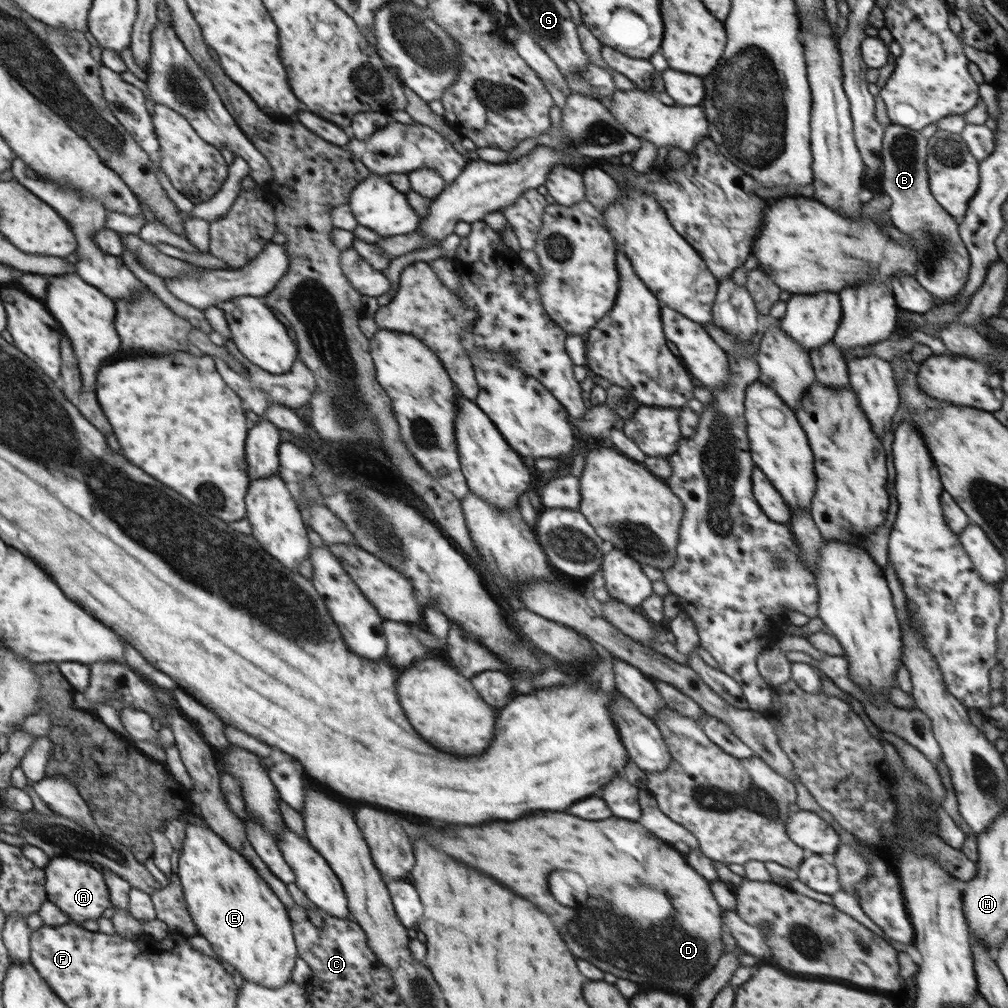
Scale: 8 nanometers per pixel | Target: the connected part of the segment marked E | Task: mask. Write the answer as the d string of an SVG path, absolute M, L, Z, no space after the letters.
M188 825L179 853L178 873L187 910L214 952L231 964L248 982L266 988L280 988L292 978L297 958L292 921L277 894L270 890L262 874L230 847L213 828Z

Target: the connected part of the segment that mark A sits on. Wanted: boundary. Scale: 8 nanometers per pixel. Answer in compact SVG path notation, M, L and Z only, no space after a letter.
M56 856L45 866L45 874L48 900L69 916L71 922L97 921L102 912L112 906L111 900L108 900L109 890L104 884L105 878L88 862L69 856Z

